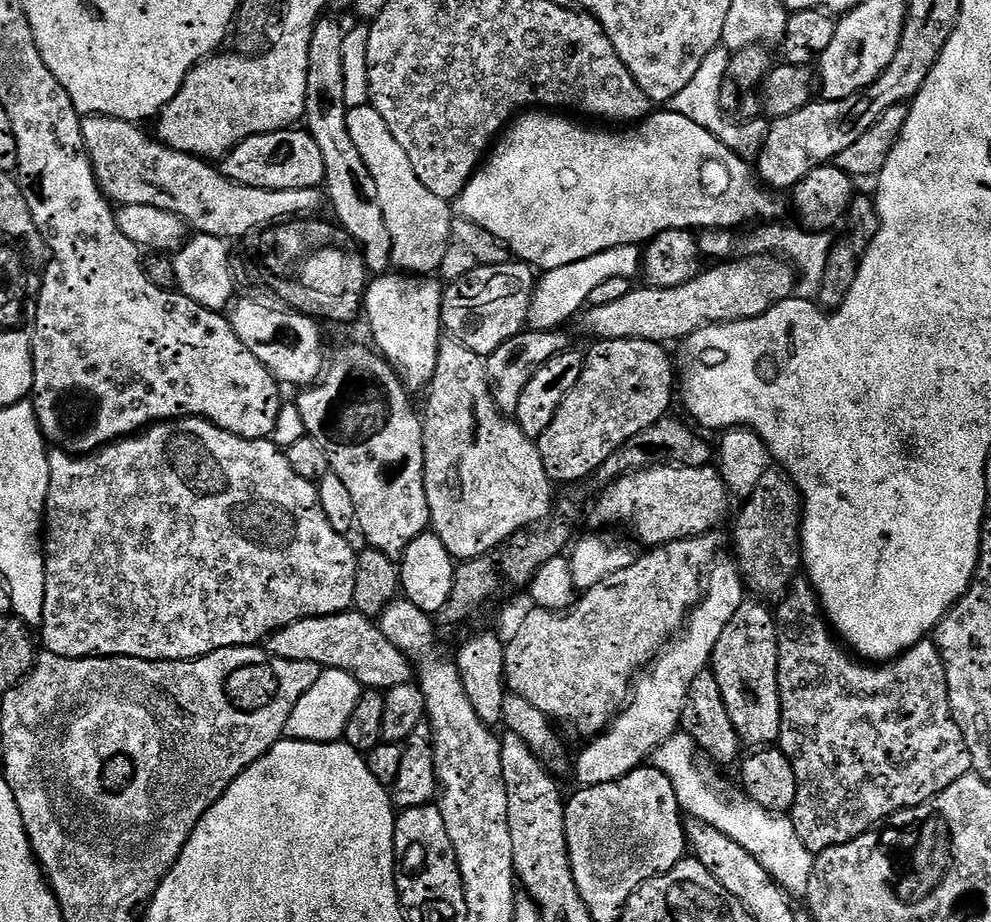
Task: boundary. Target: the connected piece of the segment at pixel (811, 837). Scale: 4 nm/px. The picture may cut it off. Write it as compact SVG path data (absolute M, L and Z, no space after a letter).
M807 578L793 580L775 605L778 634L778 690L782 726L778 747L794 766L798 794L790 819L802 846L814 854L842 846L907 808L920 808L946 786L972 772L970 750L950 710L946 666L931 639L919 640L895 660L873 666L857 658L837 637Z

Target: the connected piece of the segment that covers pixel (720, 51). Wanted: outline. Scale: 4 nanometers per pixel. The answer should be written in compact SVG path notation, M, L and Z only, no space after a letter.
M721 46L715 48L702 60L702 64L698 68L694 78L690 80L672 98L669 100L669 111L682 114L683 117L689 118L692 122L702 126L703 129L708 130L724 146L733 150L743 160L753 161L760 155L760 150L765 142L765 136L768 133L769 121L764 118L757 118L755 120L748 120L745 122L734 121L725 116L721 109L721 90L722 82L725 80L726 69L729 66L729 58L731 52L727 48Z

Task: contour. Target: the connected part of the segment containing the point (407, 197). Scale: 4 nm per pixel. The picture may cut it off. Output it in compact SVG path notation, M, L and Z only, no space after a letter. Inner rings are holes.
M371 103L363 104L357 108L350 108L348 110L348 125L350 126L350 138L354 138L354 146L358 146L358 154L362 154L362 162L366 162L366 166L370 166L370 174L374 174L374 182L378 186L378 202L382 202L382 214L386 218L386 230L390 230L390 238L392 239L393 265L404 274L439 273L442 266L442 258L446 258L446 250L452 237L454 212L452 213L448 209L451 208L449 201L438 198L438 194L430 194L430 190L426 190L426 186L422 186L422 182L414 174L414 166L410 166L410 158L406 158L406 150L402 150L402 146L398 146L398 138L394 138L394 134L390 134L390 126L386 126L386 122L382 122L382 114L378 114L378 110L374 110Z

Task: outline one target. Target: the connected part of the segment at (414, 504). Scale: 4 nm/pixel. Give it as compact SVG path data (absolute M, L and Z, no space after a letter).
M367 343L365 344L348 344L345 348L338 349L333 356L331 353L319 381L301 391L304 393L301 394L300 399L295 401L295 406L301 412L307 435L318 438L319 444L326 446L326 454L330 454L332 473L342 480L343 485L350 492L351 501L354 502L356 511L358 532L364 535L363 543L367 547L382 550L382 554L399 558L404 555L406 546L410 546L410 542L414 542L414 538L418 538L430 528L430 510L426 502L426 486L424 485L424 426L421 413L417 409L416 412L412 409L412 400L408 397L410 392L400 373L380 355L379 351L373 350Z

